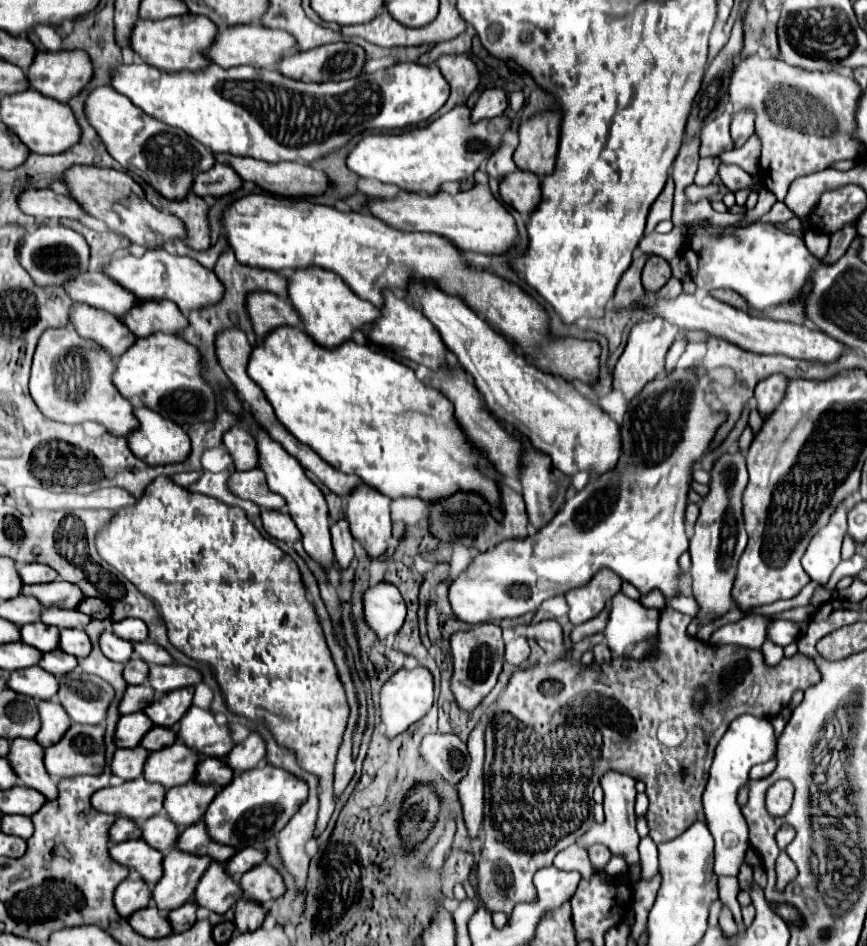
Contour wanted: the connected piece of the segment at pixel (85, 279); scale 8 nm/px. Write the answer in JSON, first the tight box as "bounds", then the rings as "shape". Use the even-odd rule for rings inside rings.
{"bounds":[62,272,136,314],"shape":[[[80,272],[68,278],[62,288],[74,302],[84,302],[110,314],[124,314],[136,304],[134,294],[126,292],[120,284],[116,284],[102,272]]]}

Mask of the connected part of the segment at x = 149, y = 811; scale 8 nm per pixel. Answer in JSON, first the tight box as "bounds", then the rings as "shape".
{"bounds":[92,778,166,822],"shape":[[[144,778],[124,782],[116,788],[102,788],[92,794],[92,808],[98,812],[112,814],[116,818],[130,818],[134,822],[144,822],[150,816],[162,812],[166,788],[160,784],[150,784]]]}

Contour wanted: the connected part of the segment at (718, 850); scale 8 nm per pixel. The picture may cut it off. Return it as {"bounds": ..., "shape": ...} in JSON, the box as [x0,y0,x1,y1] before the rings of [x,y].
{"bounds":[702,714,776,876],"shape":[[[752,714],[738,716],[716,746],[714,762],[710,768],[710,778],[708,778],[704,796],[702,796],[706,824],[716,842],[714,846],[714,874],[716,876],[736,876],[740,870],[740,864],[748,850],[748,826],[740,812],[740,806],[736,804],[736,796],[738,796],[738,790],[746,786],[750,768],[754,764],[768,762],[774,756],[774,750],[776,750],[776,738],[774,738],[774,728],[770,720],[762,720]]]}

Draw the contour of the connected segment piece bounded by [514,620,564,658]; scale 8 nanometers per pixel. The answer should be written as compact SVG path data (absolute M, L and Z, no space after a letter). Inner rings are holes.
M554 620L540 622L536 626L532 626L532 624L518 624L518 626L514 626L514 632L518 636L524 636L524 638L536 638L540 648L544 648L544 652L550 658L560 658L564 654L562 628Z

